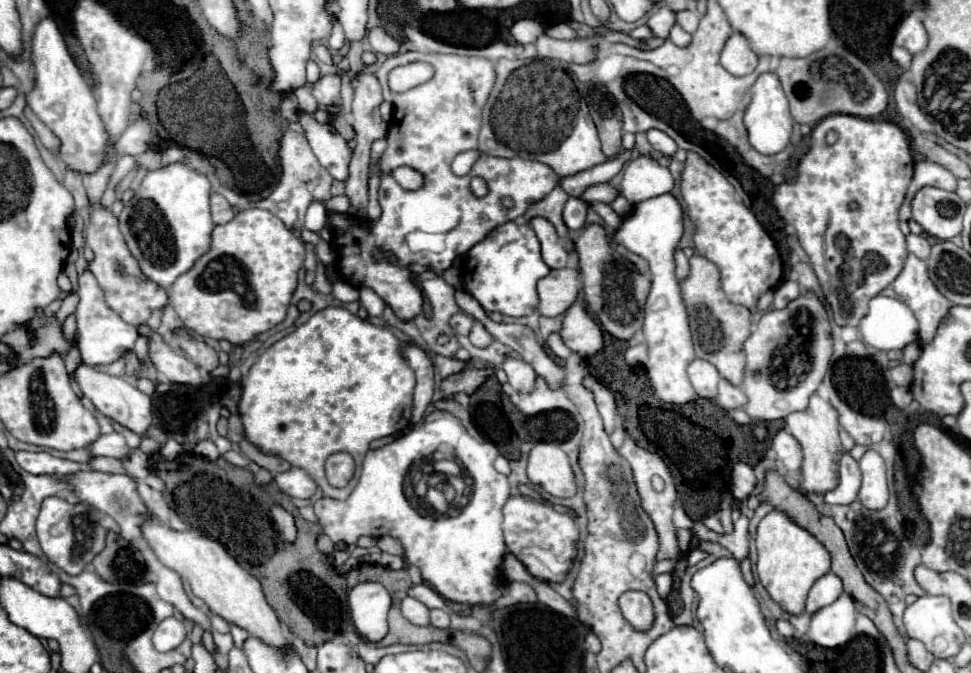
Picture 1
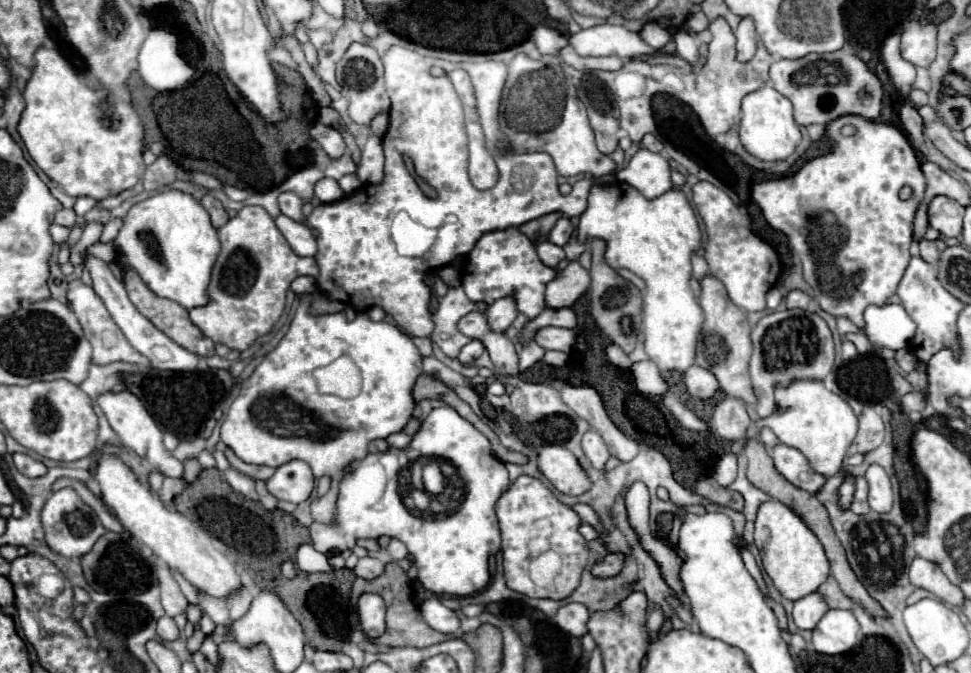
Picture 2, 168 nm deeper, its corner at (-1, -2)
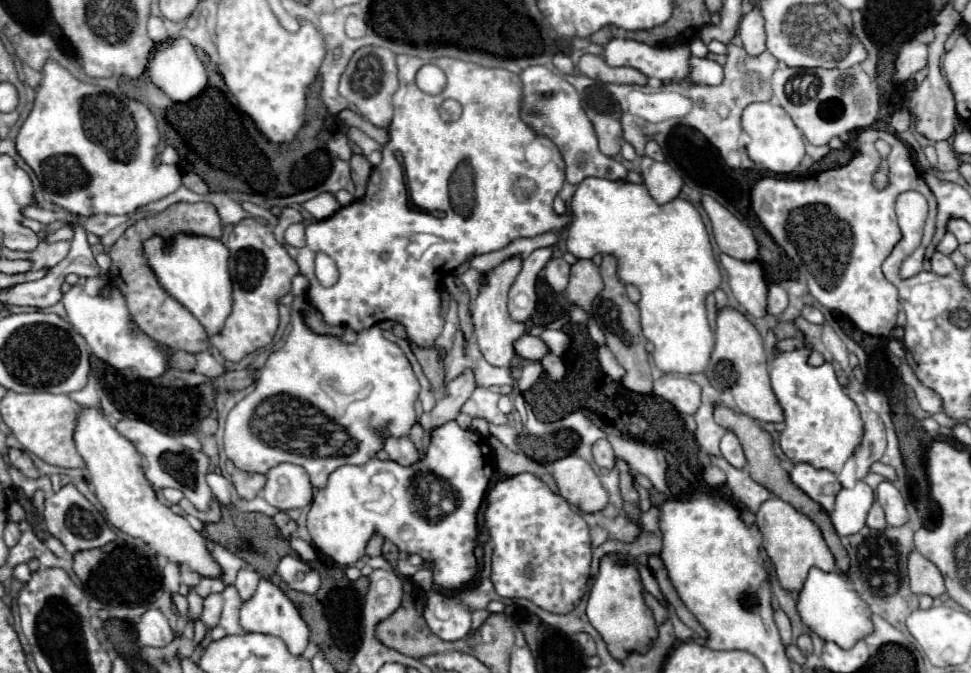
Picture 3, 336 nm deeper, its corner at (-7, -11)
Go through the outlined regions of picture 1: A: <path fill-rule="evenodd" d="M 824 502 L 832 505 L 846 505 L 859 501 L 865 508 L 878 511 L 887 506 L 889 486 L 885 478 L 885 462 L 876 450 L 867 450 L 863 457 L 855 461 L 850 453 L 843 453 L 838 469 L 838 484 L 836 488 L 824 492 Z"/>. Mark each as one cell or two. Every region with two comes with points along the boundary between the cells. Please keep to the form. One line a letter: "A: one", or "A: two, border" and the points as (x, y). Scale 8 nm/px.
A: two, border (858, 461), (861, 472), (861, 483), (857, 495), (858, 500)

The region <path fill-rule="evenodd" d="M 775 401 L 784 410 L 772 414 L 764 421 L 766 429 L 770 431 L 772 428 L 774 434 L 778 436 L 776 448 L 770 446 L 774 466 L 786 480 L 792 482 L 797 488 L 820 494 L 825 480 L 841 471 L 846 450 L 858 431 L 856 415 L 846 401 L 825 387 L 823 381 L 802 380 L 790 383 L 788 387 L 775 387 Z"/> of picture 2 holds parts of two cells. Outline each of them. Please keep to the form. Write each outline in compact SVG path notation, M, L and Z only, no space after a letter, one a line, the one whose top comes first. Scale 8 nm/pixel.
M807 380L790 383L788 387L775 387L775 401L784 410L765 418L764 424L768 431L770 428L774 430L774 434L778 436L777 442L800 450L808 460L810 468L821 476L825 476L826 479L841 471L846 450L850 447L858 431L858 420L846 401L827 389L823 381Z
M779 442L775 445L776 448L770 446L770 453L778 472L797 488L820 494L826 477L814 472L804 454L797 448Z

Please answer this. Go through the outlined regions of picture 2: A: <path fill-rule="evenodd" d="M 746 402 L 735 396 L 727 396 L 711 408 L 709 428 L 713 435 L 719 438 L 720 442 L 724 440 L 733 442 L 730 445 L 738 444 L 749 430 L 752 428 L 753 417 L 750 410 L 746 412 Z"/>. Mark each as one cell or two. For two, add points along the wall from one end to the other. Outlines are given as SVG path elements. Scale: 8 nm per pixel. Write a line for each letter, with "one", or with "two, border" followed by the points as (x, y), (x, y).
A: one

